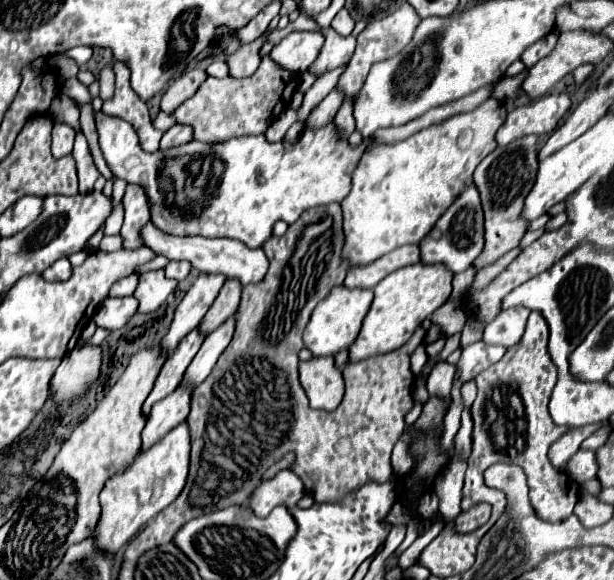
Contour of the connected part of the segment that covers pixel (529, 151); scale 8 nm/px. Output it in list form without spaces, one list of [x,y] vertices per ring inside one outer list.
[[[527,135],[505,147],[497,147],[489,157],[485,157],[473,173],[473,183],[481,195],[481,205],[485,213],[485,247],[475,261],[477,269],[495,263],[501,255],[517,247],[529,229],[529,221],[521,219],[523,201],[529,195],[535,175],[537,175],[537,153],[539,137]]]

